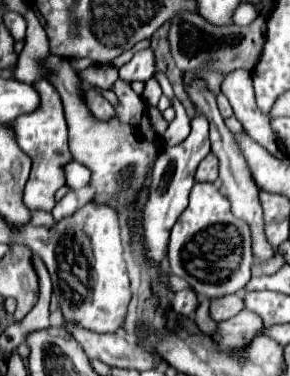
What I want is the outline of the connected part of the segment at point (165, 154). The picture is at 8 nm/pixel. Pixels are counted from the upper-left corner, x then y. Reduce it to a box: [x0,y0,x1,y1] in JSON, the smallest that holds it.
[143,115,211,263]

